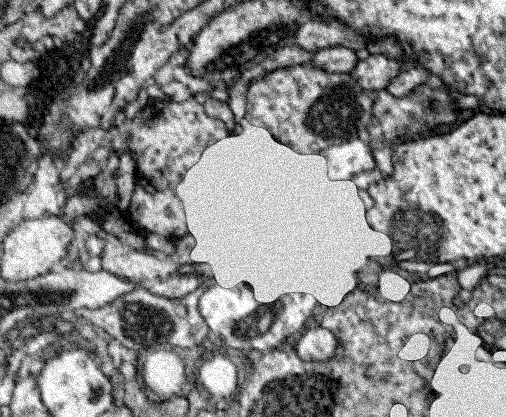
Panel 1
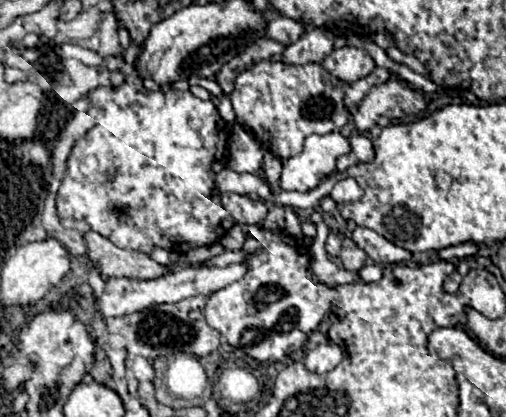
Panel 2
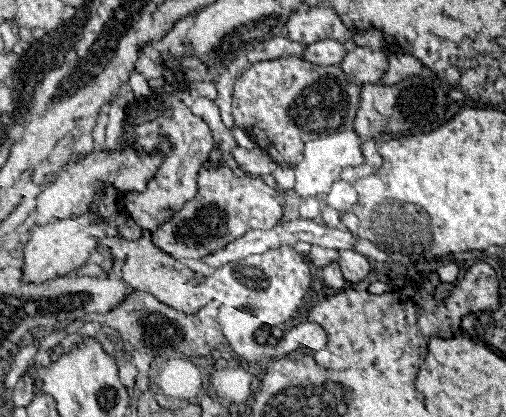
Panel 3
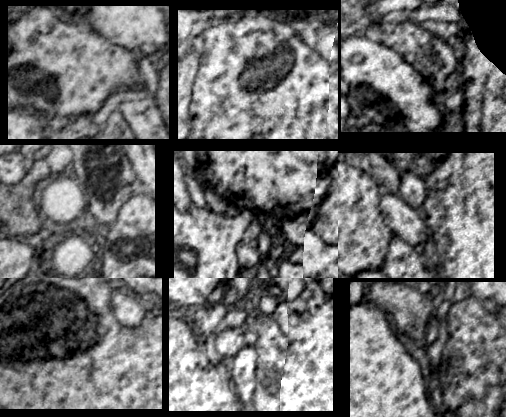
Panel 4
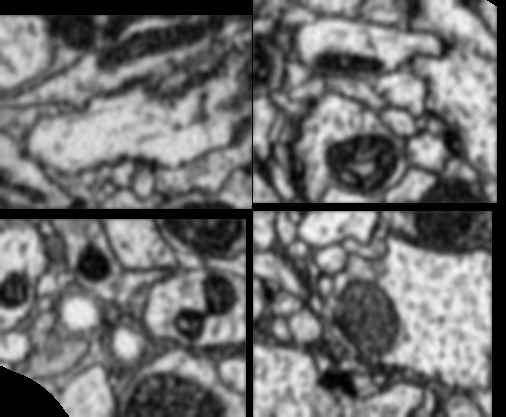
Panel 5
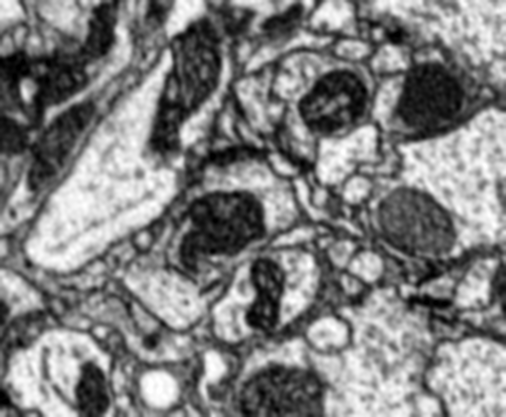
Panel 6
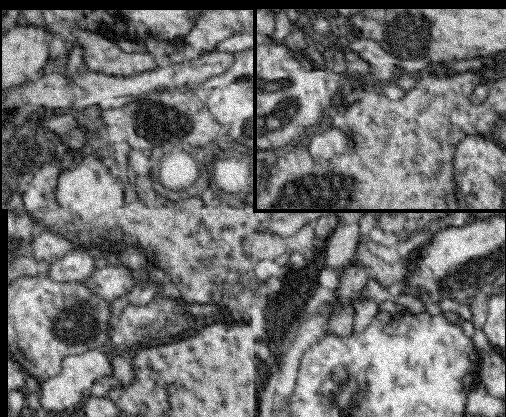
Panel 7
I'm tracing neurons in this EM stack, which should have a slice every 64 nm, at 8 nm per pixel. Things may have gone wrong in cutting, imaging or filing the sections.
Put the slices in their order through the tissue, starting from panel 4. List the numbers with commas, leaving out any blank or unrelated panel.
4, 2, 7, 1, 3, 5, 6

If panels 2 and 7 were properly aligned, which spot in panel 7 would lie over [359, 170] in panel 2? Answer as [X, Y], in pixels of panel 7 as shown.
[116, 389]

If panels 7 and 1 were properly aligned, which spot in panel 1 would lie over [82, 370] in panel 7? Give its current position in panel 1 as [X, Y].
[339, 161]

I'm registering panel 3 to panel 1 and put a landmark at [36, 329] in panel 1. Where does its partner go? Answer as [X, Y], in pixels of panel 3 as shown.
[51, 336]

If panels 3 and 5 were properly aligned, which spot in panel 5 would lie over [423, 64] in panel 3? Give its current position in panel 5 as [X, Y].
[472, 178]

